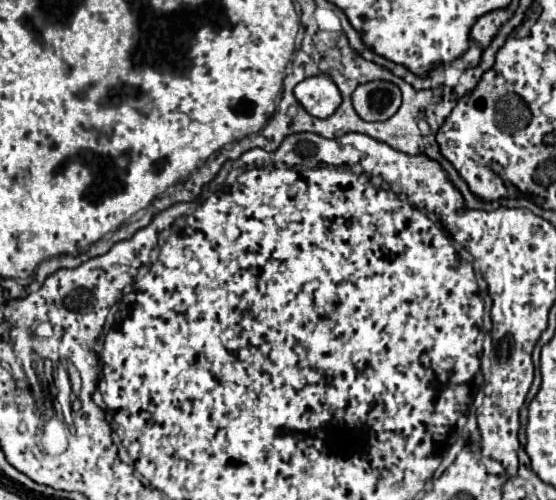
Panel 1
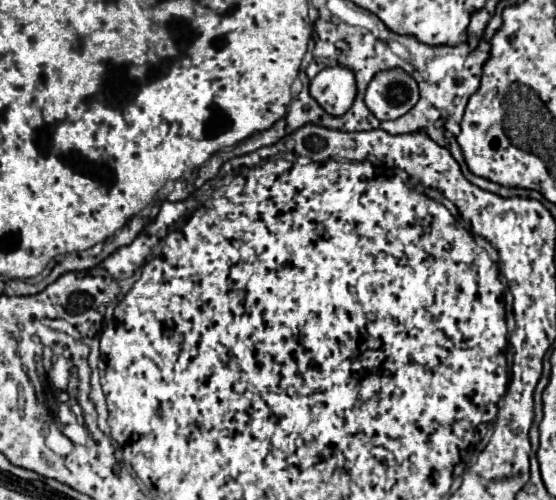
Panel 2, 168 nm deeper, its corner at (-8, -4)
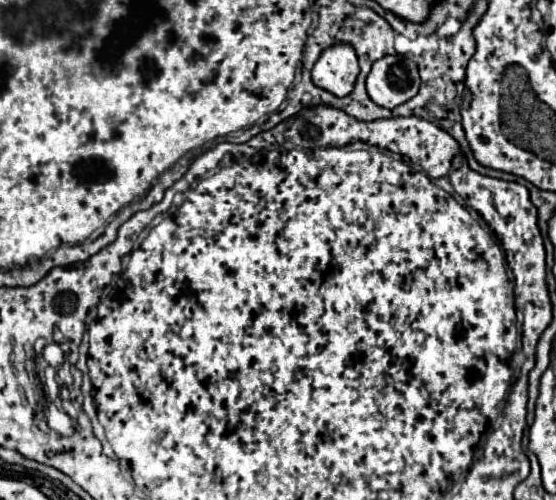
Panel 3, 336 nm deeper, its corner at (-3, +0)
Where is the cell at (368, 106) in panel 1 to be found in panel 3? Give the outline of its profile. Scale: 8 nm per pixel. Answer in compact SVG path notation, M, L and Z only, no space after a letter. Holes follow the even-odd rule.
M383 56L367 76L369 98L383 108L395 108L419 92L417 64L405 56Z

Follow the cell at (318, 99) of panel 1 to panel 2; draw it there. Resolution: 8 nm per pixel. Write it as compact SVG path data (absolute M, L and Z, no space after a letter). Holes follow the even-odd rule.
M330 66L310 82L310 94L332 116L342 116L356 98L356 76L348 66Z

